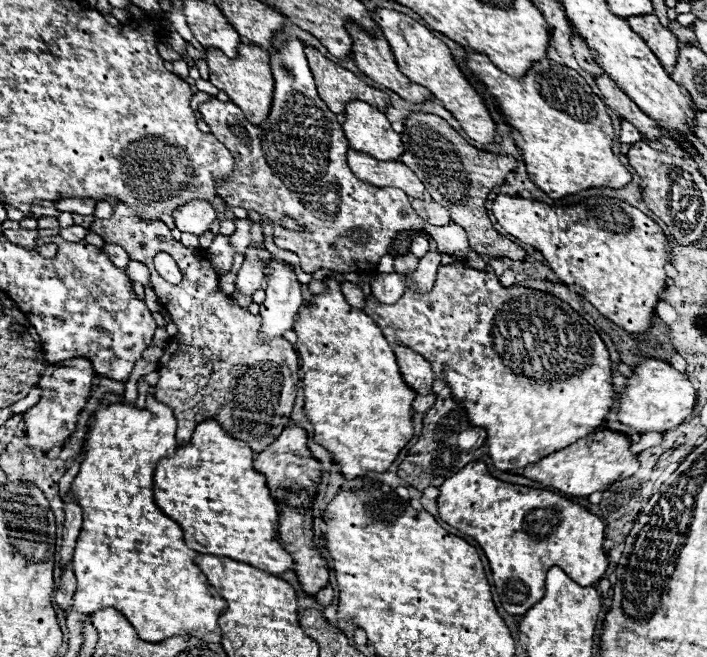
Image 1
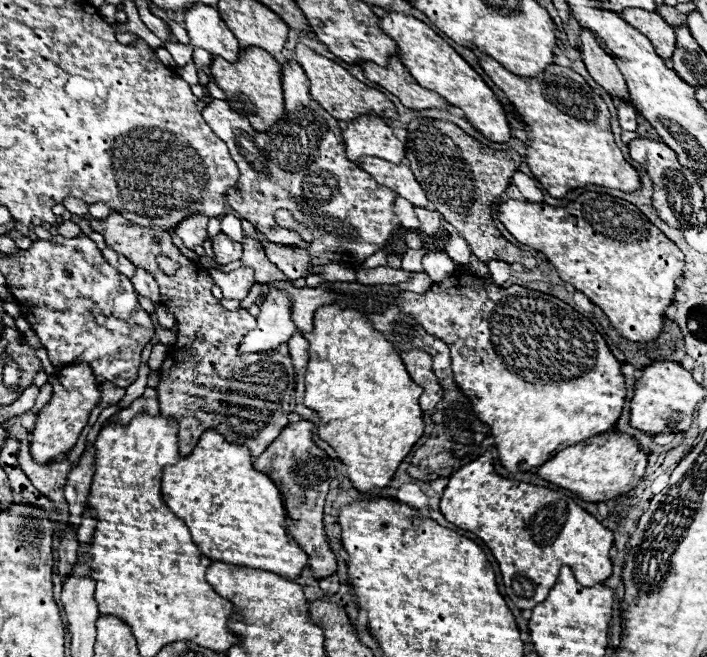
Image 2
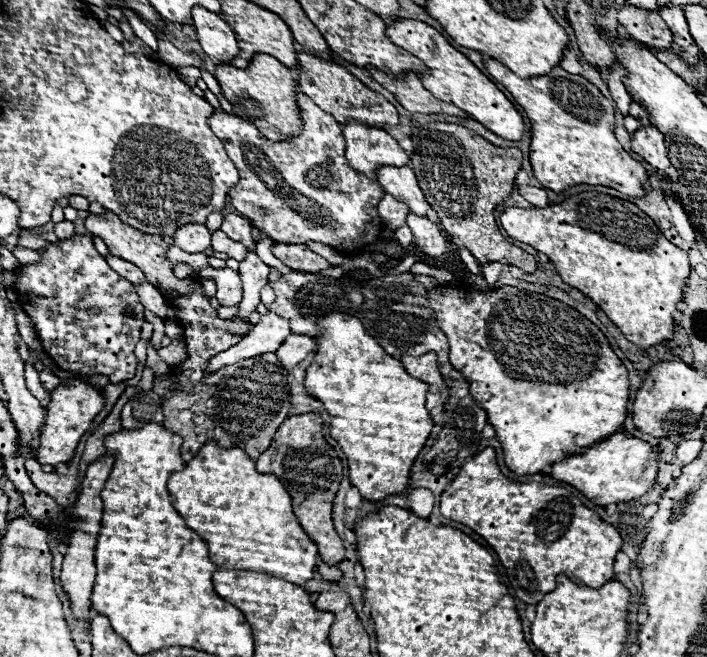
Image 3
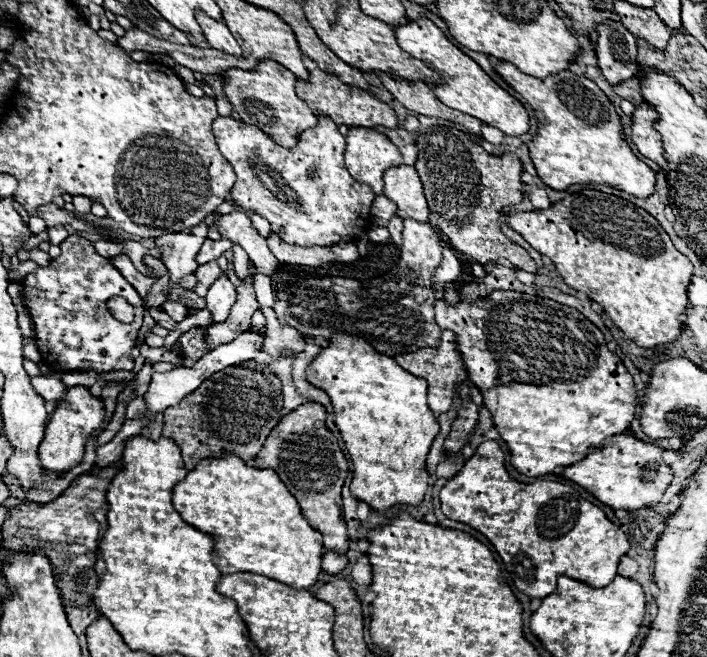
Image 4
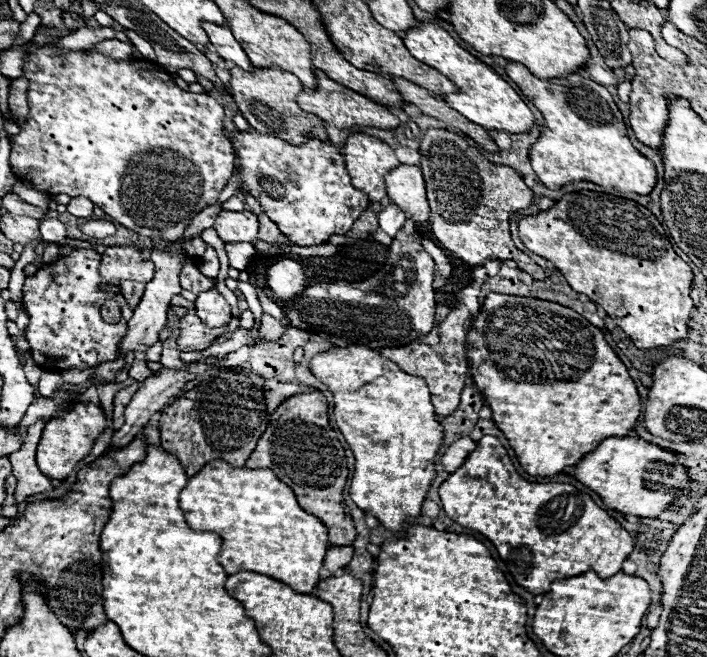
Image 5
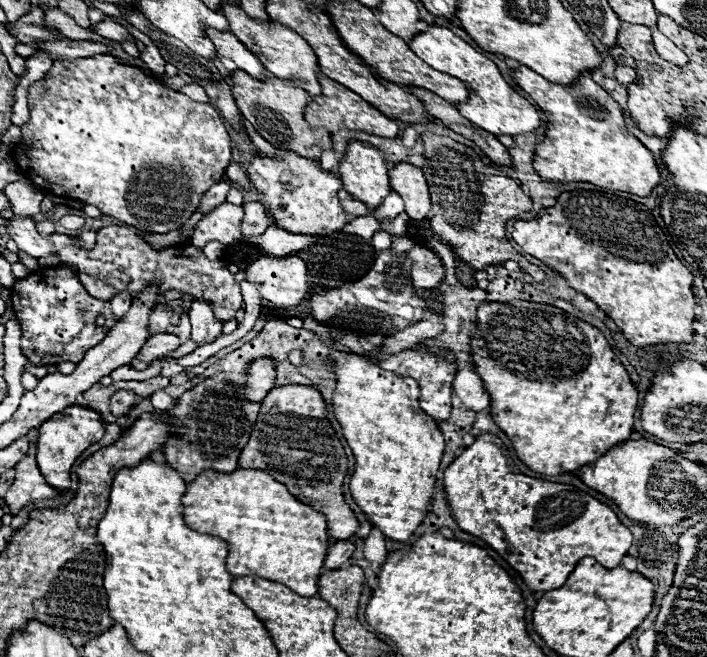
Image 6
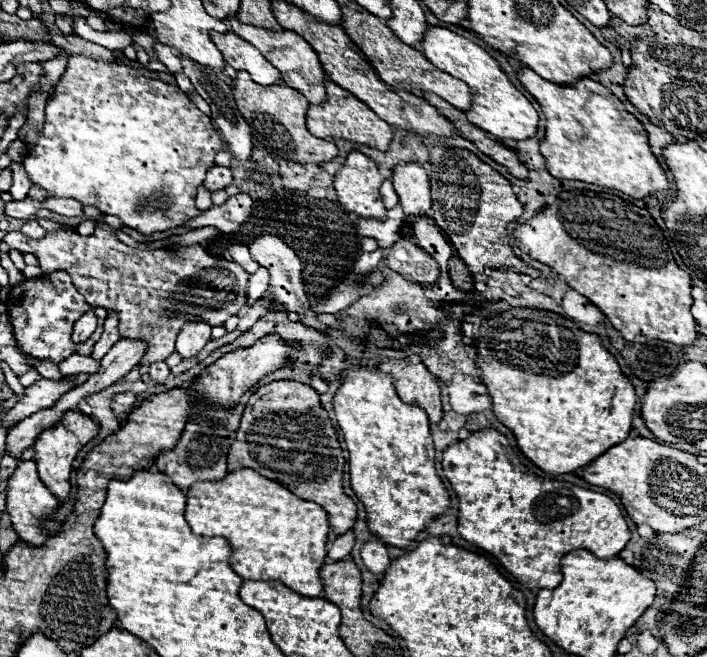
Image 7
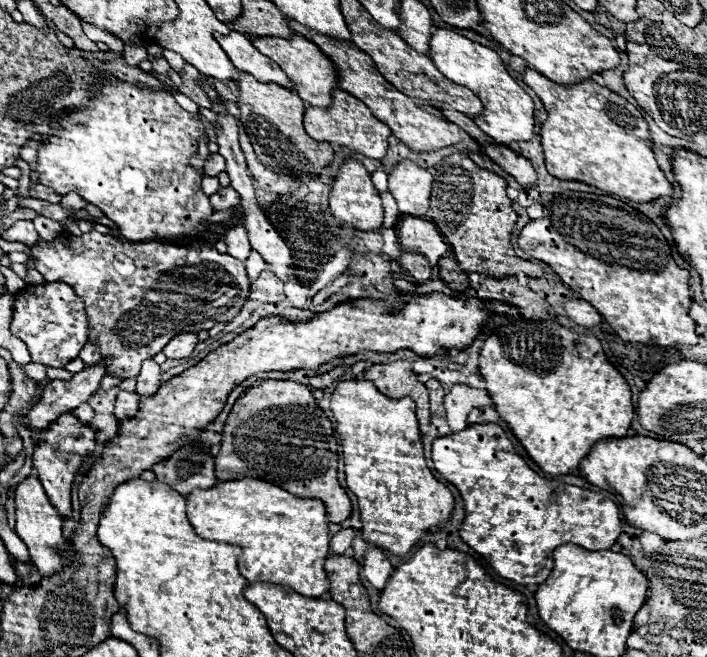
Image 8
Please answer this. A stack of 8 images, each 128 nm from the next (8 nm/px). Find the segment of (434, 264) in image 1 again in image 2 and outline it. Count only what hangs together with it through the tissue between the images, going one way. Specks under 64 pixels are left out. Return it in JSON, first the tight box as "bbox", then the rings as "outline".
{"bbox":[396,272,432,294],"outline":[[[412,272],[410,280],[408,282],[402,282],[402,284],[396,284],[396,290],[410,290],[410,292],[416,292],[416,294],[424,294],[426,290],[430,290],[432,286],[432,280],[426,272]]]}

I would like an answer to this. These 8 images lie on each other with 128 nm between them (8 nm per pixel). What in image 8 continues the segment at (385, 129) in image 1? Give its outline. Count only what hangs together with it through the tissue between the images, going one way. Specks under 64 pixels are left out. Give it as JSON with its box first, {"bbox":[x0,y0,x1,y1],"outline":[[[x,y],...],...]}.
{"bbox":[328,158,384,232],"outline":[[[346,158],[346,162],[342,162],[342,166],[334,178],[328,202],[330,202],[332,214],[338,220],[342,220],[342,222],[346,222],[358,230],[370,232],[370,230],[380,228],[384,222],[384,208],[382,208],[378,190],[374,188],[374,184],[370,180],[370,172],[356,158]]]}

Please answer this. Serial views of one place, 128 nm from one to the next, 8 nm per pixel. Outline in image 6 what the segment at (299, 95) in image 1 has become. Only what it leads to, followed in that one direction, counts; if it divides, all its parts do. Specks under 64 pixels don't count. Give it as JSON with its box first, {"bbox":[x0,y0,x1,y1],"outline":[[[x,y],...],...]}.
{"bbox":[246,150,348,236],"outline":[[[278,150],[276,158],[258,152],[248,164],[246,174],[252,180],[252,188],[260,194],[260,202],[266,206],[268,214],[290,234],[330,236],[348,224],[348,214],[338,200],[342,178],[340,174],[324,170],[318,160],[302,158],[290,150]]]}

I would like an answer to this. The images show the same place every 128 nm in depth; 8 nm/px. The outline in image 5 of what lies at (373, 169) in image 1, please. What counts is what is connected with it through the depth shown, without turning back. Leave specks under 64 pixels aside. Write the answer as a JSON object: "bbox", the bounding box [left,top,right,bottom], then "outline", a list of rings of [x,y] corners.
{"bbox":[386,164,430,222],"outline":[[[400,164],[386,174],[388,198],[404,210],[404,214],[414,222],[426,222],[430,208],[426,202],[424,178],[418,166]]]}

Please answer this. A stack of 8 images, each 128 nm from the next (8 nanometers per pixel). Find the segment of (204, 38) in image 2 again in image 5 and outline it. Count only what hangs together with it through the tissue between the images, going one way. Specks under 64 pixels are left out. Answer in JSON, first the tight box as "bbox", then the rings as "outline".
{"bbox":[202,22,256,72],"outline":[[[206,22],[206,24],[202,24],[202,28],[206,30],[210,42],[214,44],[216,52],[218,52],[224,60],[234,62],[238,68],[244,68],[244,70],[248,70],[248,72],[254,72],[254,70],[256,70],[256,68],[250,64],[248,56],[242,52],[242,46],[234,40],[232,32],[230,32],[226,26],[218,26],[218,24]]]}

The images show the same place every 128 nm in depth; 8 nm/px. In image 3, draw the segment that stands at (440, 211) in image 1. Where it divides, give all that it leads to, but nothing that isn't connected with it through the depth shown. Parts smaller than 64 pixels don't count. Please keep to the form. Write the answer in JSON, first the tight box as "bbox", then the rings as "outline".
{"bbox":[408,212,446,258],"outline":[[[410,212],[408,226],[414,232],[416,246],[422,248],[424,258],[440,258],[446,252],[446,238],[442,236],[440,228],[426,216],[416,216]]]}

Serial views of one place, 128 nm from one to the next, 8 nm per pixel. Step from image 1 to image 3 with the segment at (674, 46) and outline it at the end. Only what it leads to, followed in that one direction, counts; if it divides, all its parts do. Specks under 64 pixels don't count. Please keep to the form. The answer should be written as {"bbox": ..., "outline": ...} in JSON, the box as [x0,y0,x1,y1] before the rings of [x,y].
{"bbox":[618,8,672,50],"outline":[[[620,8],[618,22],[634,40],[650,46],[652,50],[666,50],[672,46],[672,32],[658,12],[646,12],[642,8]]]}

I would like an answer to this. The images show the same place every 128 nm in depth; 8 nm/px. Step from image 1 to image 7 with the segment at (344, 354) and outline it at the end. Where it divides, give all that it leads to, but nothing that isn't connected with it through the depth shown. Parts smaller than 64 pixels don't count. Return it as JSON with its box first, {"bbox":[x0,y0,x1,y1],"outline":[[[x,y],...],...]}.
{"bbox":[332,366,450,546],"outline":[[[360,366],[348,368],[332,404],[350,452],[350,486],[366,508],[370,532],[386,544],[408,546],[428,520],[444,514],[450,504],[434,468],[428,414],[400,400],[394,378]]]}

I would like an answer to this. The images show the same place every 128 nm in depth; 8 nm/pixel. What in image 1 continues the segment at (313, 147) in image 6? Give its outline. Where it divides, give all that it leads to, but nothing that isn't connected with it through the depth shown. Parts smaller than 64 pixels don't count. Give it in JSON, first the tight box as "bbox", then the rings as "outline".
{"bbox":[204,44,274,124],"outline":[[[240,44],[236,60],[228,58],[218,48],[206,48],[204,60],[210,70],[210,82],[218,90],[224,90],[230,96],[230,102],[240,106],[244,116],[252,124],[260,124],[268,116],[268,110],[272,104],[272,92],[274,92],[274,78],[268,66],[268,54],[254,44]]]}

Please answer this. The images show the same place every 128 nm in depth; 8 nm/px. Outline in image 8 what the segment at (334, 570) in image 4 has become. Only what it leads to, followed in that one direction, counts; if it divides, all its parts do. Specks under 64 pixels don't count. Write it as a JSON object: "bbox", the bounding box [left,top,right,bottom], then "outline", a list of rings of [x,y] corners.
{"bbox":[330,528,354,554],"outline":[[[346,528],[346,530],[340,530],[336,536],[332,536],[330,540],[330,550],[332,554],[344,554],[346,548],[350,548],[354,540],[354,530],[352,528]]]}

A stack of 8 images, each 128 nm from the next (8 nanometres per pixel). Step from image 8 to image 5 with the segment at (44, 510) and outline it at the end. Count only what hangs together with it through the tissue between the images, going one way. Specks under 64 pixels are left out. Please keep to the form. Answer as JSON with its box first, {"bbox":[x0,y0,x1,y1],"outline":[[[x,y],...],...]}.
{"bbox":[10,422,52,502],"outline":[[[36,422],[28,428],[26,436],[22,438],[22,448],[14,454],[10,454],[10,464],[12,464],[12,474],[18,478],[16,486],[16,502],[24,502],[26,496],[40,494],[46,490],[52,490],[50,478],[46,478],[40,468],[36,466],[36,446],[40,442],[44,430],[44,422]]]}

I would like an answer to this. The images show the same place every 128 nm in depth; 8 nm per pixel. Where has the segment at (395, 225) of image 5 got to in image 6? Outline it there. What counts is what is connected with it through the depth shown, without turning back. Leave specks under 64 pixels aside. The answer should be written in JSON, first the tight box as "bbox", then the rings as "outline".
{"bbox":[372,192,404,222],"outline":[[[390,192],[386,196],[386,200],[372,212],[374,218],[378,218],[380,222],[388,222],[388,220],[394,220],[398,214],[404,212],[404,200],[396,194],[396,192]]]}

